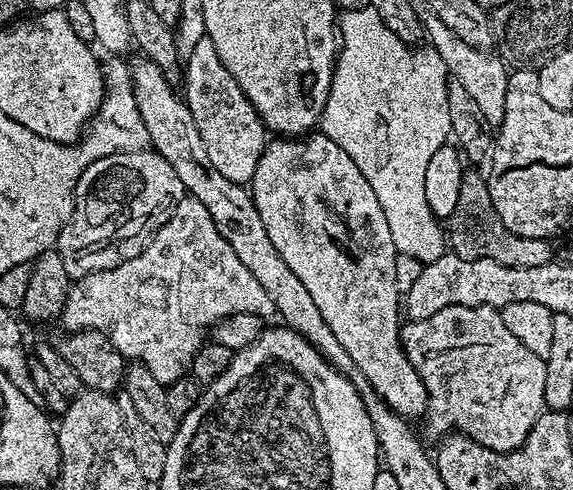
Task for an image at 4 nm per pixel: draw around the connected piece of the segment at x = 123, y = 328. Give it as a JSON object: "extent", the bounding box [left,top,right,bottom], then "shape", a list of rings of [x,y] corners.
{"extent":[61,195,275,387],"shape":[[[184,195],[170,210],[170,213],[171,218],[152,235],[151,242],[136,257],[131,257],[128,261],[121,262],[120,265],[111,265],[108,269],[95,269],[92,273],[85,274],[80,281],[77,281],[77,279],[72,280],[61,314],[64,330],[92,329],[93,331],[101,331],[101,335],[105,335],[109,339],[109,343],[113,343],[113,347],[117,347],[117,351],[121,351],[124,359],[131,363],[149,367],[149,372],[160,383],[168,387],[174,386],[174,381],[181,380],[183,376],[185,378],[188,376],[193,355],[205,343],[209,330],[221,319],[238,313],[257,313],[260,317],[267,319],[270,318],[269,315],[272,316],[275,313],[275,304],[269,299],[265,287],[261,287],[261,283],[257,281],[253,271],[249,271],[249,267],[245,267],[245,263],[241,263],[241,259],[237,259],[237,254],[233,251],[233,247],[221,235],[221,231],[217,229],[217,223],[209,215],[209,211],[205,211],[205,203],[201,203],[196,197]]]}

